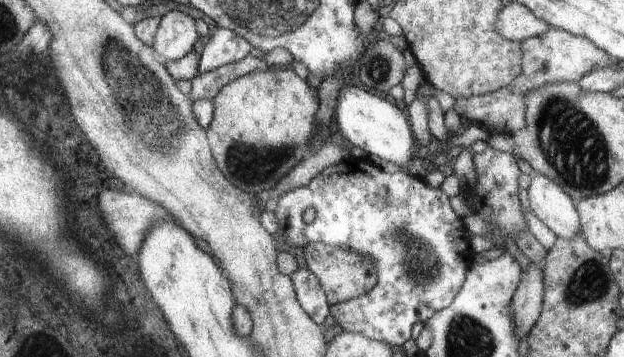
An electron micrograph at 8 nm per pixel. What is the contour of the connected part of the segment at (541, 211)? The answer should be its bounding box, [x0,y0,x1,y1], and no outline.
[527,172,580,239]

